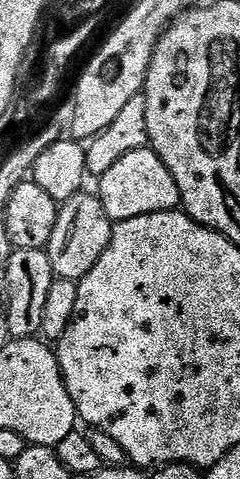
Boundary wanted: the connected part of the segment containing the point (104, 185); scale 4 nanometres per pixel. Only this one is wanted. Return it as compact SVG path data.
M149 146L119 158L119 162L115 162L115 166L107 170L107 174L100 176L99 184L101 184L99 189L101 205L103 210L107 210L109 219L114 222L181 208L179 186L171 170L167 170L167 166Z

